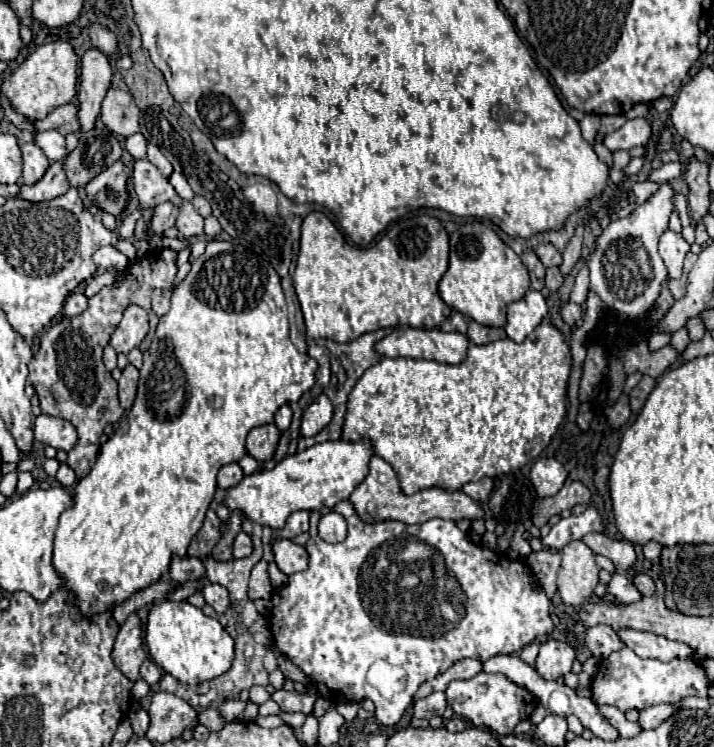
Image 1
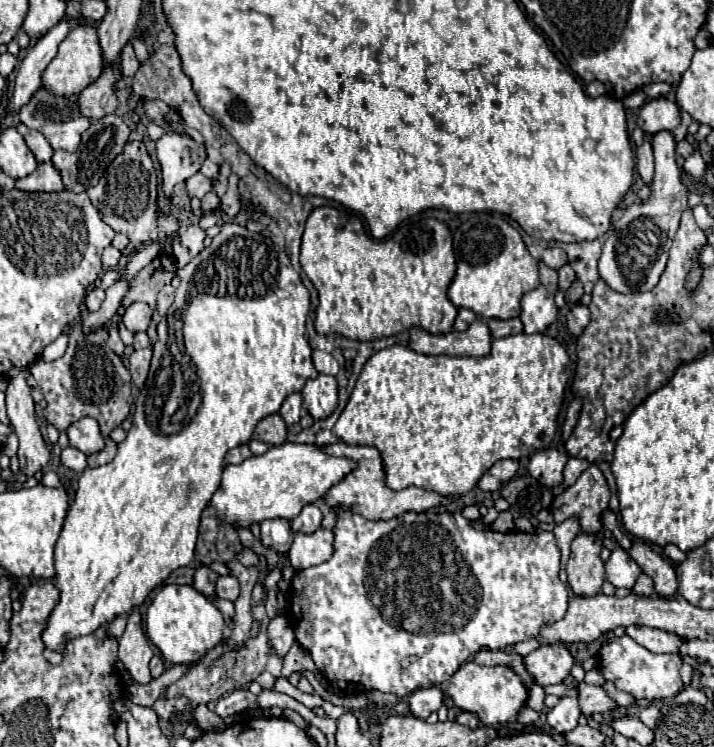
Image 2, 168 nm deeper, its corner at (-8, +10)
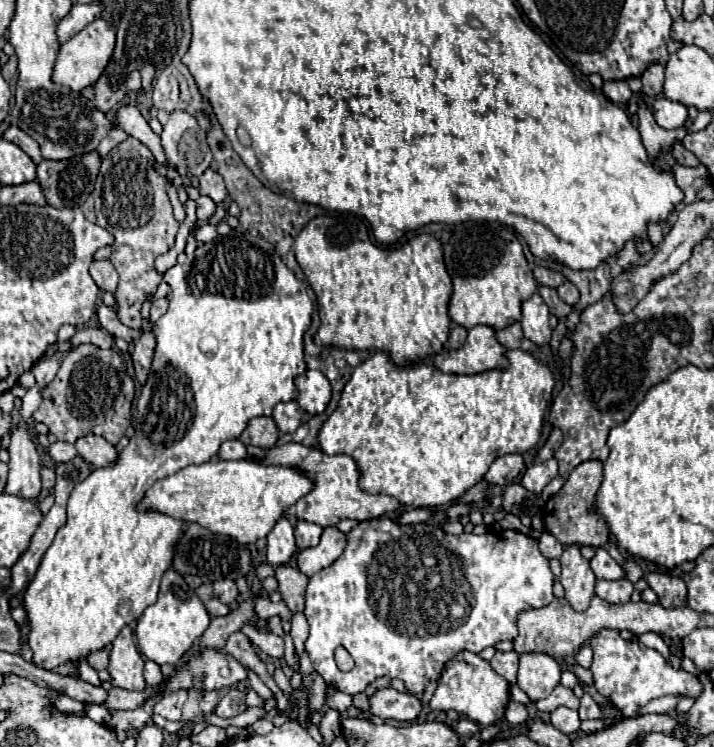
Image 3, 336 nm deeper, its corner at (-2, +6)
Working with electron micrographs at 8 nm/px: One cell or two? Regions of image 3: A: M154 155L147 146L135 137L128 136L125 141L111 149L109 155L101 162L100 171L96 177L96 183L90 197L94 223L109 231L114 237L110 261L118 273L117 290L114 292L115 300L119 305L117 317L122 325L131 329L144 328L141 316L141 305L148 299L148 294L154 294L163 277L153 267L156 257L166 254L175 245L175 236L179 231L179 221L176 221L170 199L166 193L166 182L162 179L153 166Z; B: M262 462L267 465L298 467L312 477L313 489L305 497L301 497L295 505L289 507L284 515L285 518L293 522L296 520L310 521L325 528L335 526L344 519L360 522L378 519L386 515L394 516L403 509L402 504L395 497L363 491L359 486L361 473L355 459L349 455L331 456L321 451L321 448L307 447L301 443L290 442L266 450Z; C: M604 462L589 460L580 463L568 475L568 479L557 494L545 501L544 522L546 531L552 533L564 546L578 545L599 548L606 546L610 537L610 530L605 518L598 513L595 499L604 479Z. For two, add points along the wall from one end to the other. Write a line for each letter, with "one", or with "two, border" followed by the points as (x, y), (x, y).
A: one
B: one
C: one

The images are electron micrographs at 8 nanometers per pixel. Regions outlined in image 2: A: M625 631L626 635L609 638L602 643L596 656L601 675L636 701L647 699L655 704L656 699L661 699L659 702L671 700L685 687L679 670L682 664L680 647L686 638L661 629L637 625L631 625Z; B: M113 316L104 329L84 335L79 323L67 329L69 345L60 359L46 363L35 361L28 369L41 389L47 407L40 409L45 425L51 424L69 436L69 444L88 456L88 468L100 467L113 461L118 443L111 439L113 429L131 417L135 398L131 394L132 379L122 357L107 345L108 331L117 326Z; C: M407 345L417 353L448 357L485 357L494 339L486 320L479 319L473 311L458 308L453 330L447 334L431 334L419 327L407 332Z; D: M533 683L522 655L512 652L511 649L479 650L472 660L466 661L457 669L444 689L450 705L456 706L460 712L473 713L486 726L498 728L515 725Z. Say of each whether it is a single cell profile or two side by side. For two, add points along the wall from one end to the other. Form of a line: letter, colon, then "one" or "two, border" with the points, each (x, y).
A: two, border (626, 635), (653, 652), (679, 654)
B: two, border (66, 431), (73, 422), (83, 416), (90, 416), (98, 424), (105, 446), (88, 456)
C: two, border (478, 319), (465, 330), (453, 330)
D: two, border (472, 659), (483, 665), (508, 666), (527, 690)

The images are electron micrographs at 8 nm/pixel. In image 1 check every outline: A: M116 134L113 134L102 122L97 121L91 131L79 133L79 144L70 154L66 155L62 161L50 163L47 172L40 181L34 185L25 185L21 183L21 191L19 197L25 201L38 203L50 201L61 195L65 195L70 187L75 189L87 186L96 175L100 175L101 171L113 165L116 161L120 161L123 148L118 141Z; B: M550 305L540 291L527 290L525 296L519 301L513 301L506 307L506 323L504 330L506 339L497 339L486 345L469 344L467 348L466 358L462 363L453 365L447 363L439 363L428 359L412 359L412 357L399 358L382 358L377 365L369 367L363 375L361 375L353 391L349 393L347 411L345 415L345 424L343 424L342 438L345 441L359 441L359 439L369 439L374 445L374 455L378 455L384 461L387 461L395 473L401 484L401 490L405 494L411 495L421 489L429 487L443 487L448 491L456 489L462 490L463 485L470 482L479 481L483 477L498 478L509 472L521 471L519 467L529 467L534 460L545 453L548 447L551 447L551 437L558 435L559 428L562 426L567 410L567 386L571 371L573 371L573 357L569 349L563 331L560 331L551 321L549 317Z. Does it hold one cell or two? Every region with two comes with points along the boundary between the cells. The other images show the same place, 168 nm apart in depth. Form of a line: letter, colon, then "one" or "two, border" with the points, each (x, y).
A: two, border (62, 161), (62, 167), (70, 186)
B: two, border (547, 318), (521, 342), (507, 338)

